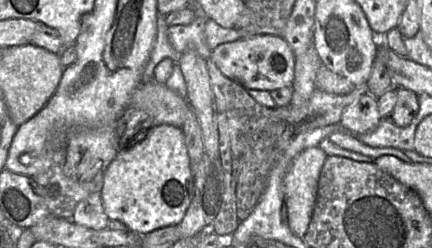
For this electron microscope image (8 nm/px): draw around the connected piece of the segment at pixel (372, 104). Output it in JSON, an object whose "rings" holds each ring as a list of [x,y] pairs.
{"rings":[[[363,92],[355,102],[345,108],[340,125],[347,132],[361,136],[373,131],[381,120],[377,98],[369,92]]]}

